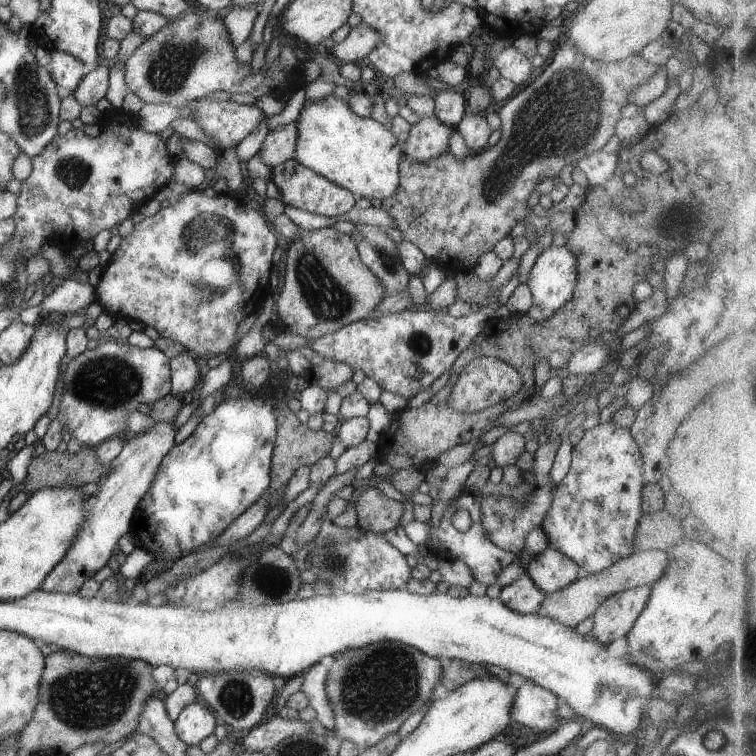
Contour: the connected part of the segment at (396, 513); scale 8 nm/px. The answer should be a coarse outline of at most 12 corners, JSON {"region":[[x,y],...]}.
{"region":[[362,493],[352,521],[384,534],[400,525],[404,503]]}

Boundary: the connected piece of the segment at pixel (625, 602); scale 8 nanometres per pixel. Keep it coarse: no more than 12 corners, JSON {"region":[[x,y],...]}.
{"region":[[651,585],[603,600],[592,638],[608,645],[624,638],[644,610]]}

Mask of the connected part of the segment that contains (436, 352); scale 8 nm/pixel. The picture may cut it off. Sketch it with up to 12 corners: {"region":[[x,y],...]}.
{"region":[[414,308],[358,319],[288,351],[362,370],[408,400],[495,318]]}

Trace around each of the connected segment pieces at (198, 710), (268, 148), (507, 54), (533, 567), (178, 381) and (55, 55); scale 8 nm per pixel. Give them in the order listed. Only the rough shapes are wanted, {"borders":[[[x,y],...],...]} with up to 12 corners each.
{"borders":[[[197,701],[174,721],[187,746],[214,734],[216,719]],[[295,123],[270,129],[258,159],[271,169],[293,158]],[[514,46],[502,50],[490,64],[516,86],[535,70],[531,59]],[[549,546],[532,557],[526,574],[546,596],[581,572]],[[188,350],[171,358],[171,392],[190,392],[200,368]],[[49,49],[45,66],[58,86],[74,92],[84,63],[71,54]]]}

